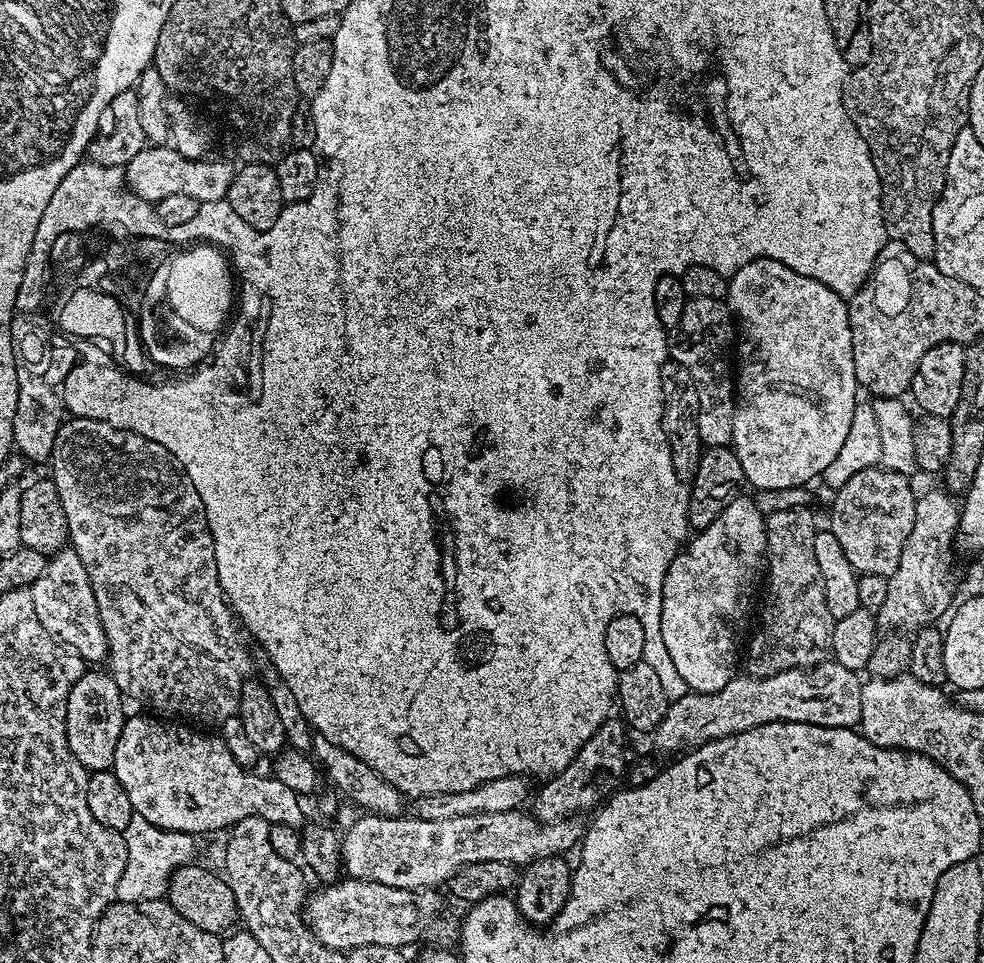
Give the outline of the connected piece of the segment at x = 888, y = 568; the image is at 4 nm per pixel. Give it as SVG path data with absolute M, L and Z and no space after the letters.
M877 466L854 474L850 482L835 489L832 500L830 530L842 546L850 566L860 576L887 576L898 570L902 546L914 530L914 506L917 493L902 472L891 472L887 466Z

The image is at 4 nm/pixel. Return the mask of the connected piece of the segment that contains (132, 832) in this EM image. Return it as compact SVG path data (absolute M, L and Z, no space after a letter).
M133 815L122 833L126 842L126 867L118 880L118 902L150 902L163 899L168 893L169 878L178 868L195 861L195 835L189 832L164 831L146 818Z

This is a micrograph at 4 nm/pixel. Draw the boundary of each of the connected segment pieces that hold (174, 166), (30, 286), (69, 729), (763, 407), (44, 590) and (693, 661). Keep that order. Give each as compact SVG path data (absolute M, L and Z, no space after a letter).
M146 146L130 158L124 168L124 179L127 187L149 202L157 202L171 195L189 195L200 204L218 202L227 197L234 168L224 160L208 159L191 160L171 146Z
M81 162L62 178L58 190L54 190L54 198L50 198L46 210L42 213L42 222L38 222L38 234L34 234L34 246L30 246L28 261L22 274L24 283L18 290L16 303L19 311L24 314L31 313L33 310L40 310L45 307L40 301L40 276L44 276L44 256L48 256L48 244L56 240L56 232L64 232L64 228L80 228L80 224L88 224L88 220L96 220L96 188L88 184L92 180L92 172L96 172L96 164L91 162Z
M88 670L82 678L78 678L78 682L74 682L66 710L66 742L74 758L78 758L80 765L89 773L111 769L114 750L118 750L118 738L126 719L124 704L126 700L120 687L107 671Z
M755 260L754 262L746 262L746 266L742 266L736 272L733 272L728 281L728 294L726 303L732 309L732 315L738 321L739 331L744 336L744 357L739 357L738 360L738 383L736 389L736 409L732 417L734 418L734 434L732 435L731 449L736 453L738 462L742 462L742 474L745 481L749 485L753 484L753 489L756 490L786 490L787 488L798 488L801 486L811 485L811 480L823 477L826 466L830 466L830 462L834 462L834 457L837 456L838 450L842 450L842 442L846 442L846 434L850 431L850 422L854 419L854 410L858 403L858 385L856 375L854 374L854 350L852 349L852 335L850 334L850 318L848 317L848 306L845 297L834 294L834 290L830 290L826 286L822 286L822 282L818 282L814 278L806 278L806 274L798 274L794 270L790 270L790 266L782 266L782 262L774 262L773 260Z
M65 546L45 563L44 573L31 585L34 598L34 614L42 622L42 630L50 634L77 654L89 665L100 666L108 659L108 639L102 630L102 618L98 614L98 602L86 574L86 566L71 546Z
M741 494L731 500L710 522L710 526L699 529L687 541L688 548L675 553L672 561L664 570L662 586L662 642L666 642L666 650L674 661L678 674L682 674L682 682L690 692L717 692L737 675L736 651L741 651L744 627L748 624L748 615L753 615L752 599L756 596L756 587L761 587L762 577L766 572L768 543L766 542L766 517L760 513L755 499Z

